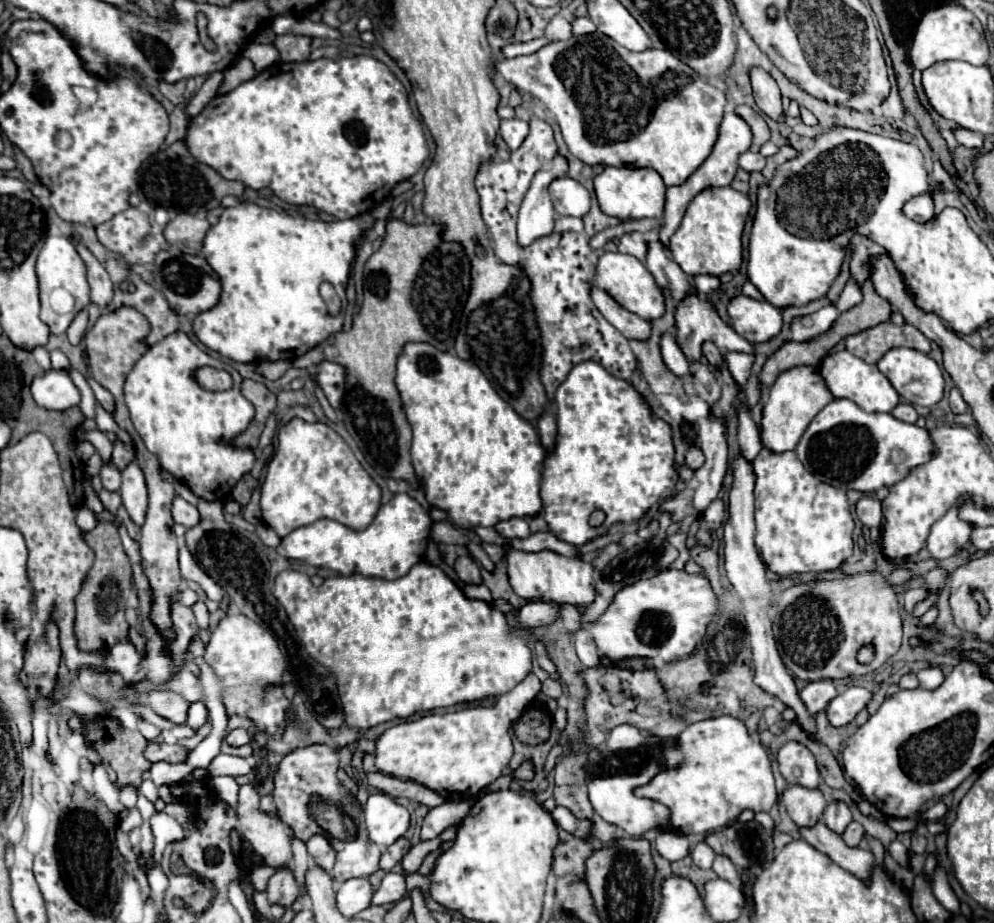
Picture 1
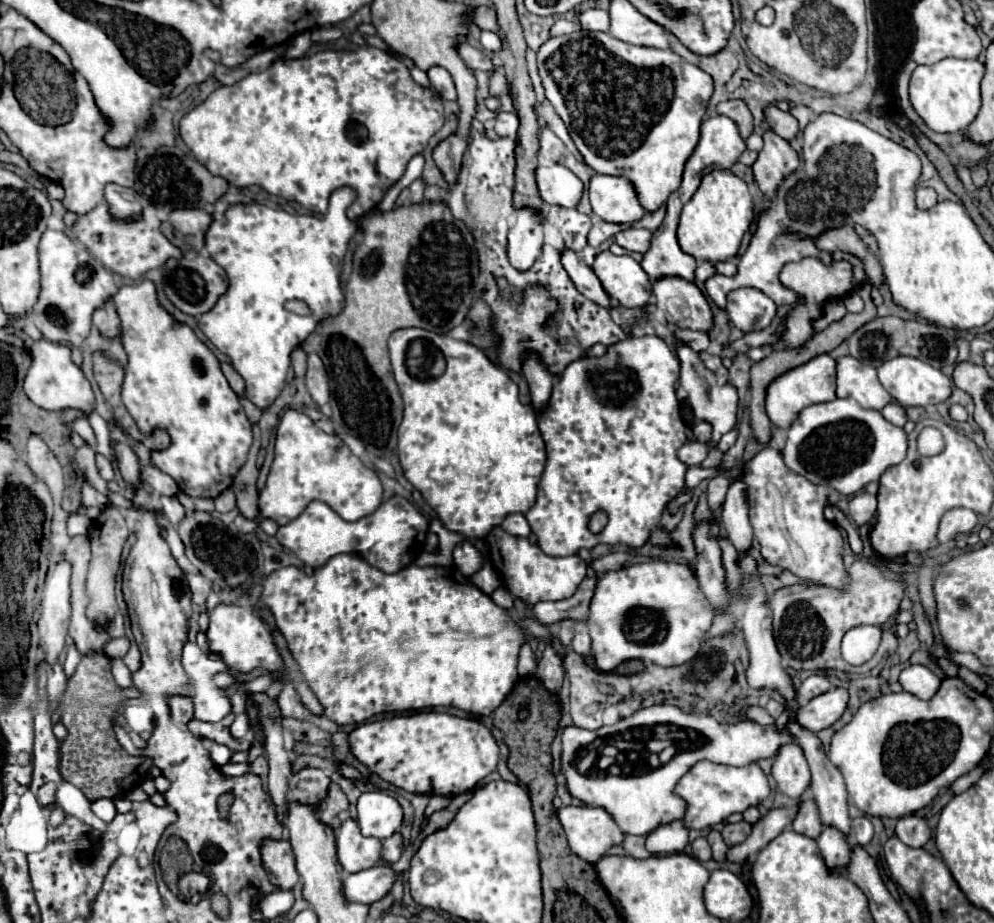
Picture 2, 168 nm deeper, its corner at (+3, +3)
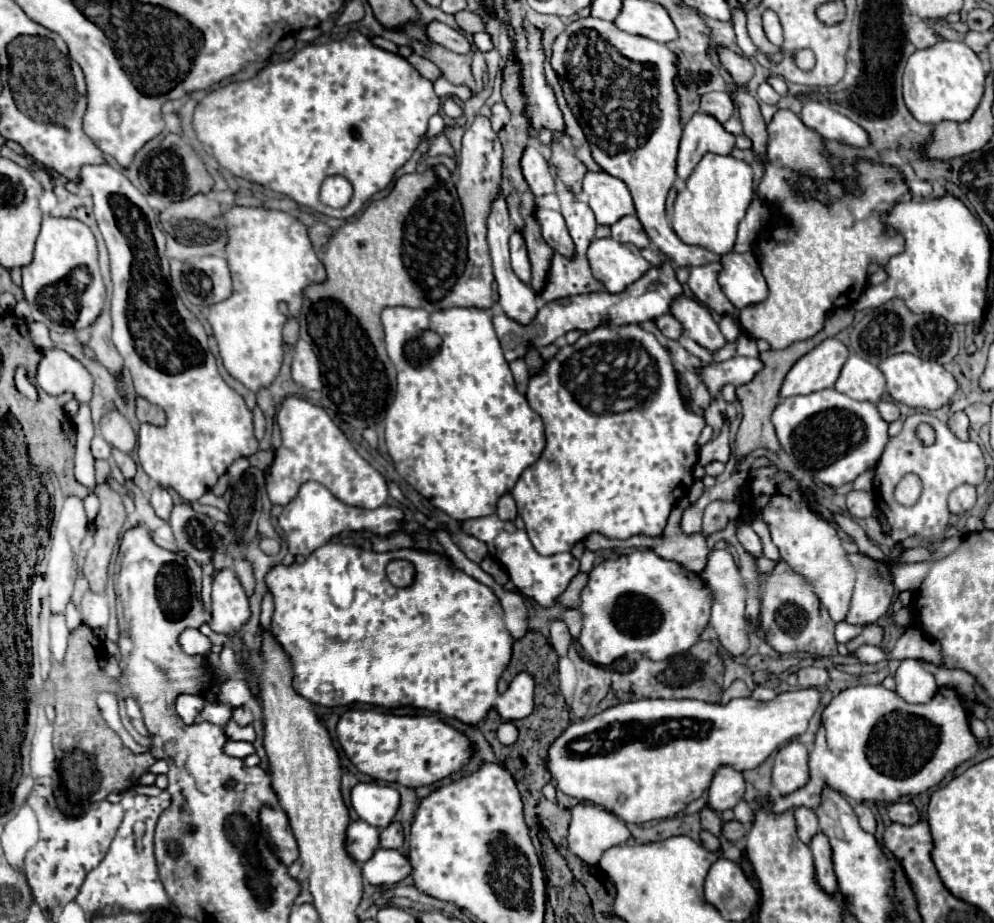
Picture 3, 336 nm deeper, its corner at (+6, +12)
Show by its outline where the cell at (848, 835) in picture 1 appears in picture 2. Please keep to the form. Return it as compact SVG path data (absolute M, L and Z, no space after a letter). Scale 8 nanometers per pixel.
M855 818L853 820L853 828L851 828L851 838L855 844L865 846L871 842L873 838L873 824L869 822L869 818Z

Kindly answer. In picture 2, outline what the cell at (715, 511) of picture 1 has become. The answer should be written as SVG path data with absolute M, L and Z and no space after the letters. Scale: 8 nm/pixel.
M717 476L717 478L711 478L711 480L709 480L707 498L709 498L709 506L711 506L711 508L721 506L721 502L725 500L727 488L729 488L729 480L727 480L725 476Z

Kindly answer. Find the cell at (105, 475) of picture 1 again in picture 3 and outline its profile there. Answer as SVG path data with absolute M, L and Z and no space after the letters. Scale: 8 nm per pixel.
M94 435L94 439L92 439L92 455L94 455L94 459L110 459L110 445L104 441L104 437Z

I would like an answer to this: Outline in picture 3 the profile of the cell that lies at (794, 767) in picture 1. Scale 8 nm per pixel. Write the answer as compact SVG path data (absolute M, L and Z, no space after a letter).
M800 741L786 743L774 759L772 783L780 791L780 795L788 795L808 781L808 749Z

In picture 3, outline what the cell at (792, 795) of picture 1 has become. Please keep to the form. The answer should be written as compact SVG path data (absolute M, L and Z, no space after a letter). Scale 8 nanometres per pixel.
M798 807L798 809L794 811L794 817L796 817L796 825L798 825L798 837L800 837L804 843L810 843L810 839L818 833L818 823L816 823L816 813L814 813L814 809Z

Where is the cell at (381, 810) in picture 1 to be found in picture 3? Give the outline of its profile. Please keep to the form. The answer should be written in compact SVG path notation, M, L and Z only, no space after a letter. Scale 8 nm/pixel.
M360 782L352 789L352 807L362 821L384 829L392 823L400 807L400 795L390 784Z

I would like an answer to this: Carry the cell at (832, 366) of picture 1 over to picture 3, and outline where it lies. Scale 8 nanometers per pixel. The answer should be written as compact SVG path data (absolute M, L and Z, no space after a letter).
M850 355L836 381L836 391L846 393L856 401L880 401L886 391L884 373L858 355Z

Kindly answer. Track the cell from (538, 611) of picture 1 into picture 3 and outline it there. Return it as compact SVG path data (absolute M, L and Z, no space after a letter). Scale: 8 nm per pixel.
M579 572L574 579L572 579L572 583L568 585L568 589L556 599L560 605L564 605L566 609L576 609L578 605L580 605L580 593L582 593L582 589L584 589L584 585L588 583L588 575L584 572Z

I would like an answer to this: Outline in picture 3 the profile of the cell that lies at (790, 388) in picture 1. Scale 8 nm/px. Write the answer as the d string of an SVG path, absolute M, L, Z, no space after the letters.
M834 337L822 341L802 359L798 359L794 367L788 371L780 389L780 397L786 399L792 395L834 387L846 357L848 347L844 343L840 343Z

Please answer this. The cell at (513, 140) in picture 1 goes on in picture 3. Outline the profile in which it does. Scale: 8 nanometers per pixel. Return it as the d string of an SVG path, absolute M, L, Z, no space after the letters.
M496 103L496 105L492 107L492 117L490 117L492 129L494 129L494 131L500 131L500 129L508 123L508 119L510 119L510 111L508 111L506 103Z

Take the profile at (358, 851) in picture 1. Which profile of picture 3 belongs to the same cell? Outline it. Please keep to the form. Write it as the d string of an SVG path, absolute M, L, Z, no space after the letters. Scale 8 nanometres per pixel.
M352 821L346 829L346 851L356 859L356 863L364 863L372 857L372 853L378 849L378 829L364 823L364 821Z

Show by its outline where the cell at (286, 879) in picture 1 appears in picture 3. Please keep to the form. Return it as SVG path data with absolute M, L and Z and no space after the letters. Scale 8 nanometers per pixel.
M262 807L260 809L260 823L268 829L268 835L276 847L276 857L286 867L290 867L298 859L298 845L296 845L292 831L290 831L286 813L282 809Z

